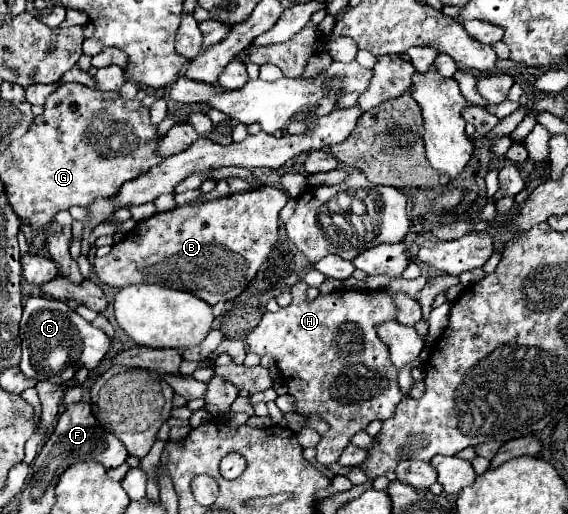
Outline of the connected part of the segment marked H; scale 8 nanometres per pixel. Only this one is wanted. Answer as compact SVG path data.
M296 283L292 287L292 303L276 313L264 313L262 321L248 333L244 339L244 351L256 353L260 357L270 355L284 383L288 385L288 393L296 399L296 409L300 415L322 413L322 419L330 425L330 431L316 445L316 461L320 465L332 465L338 461L340 453L350 445L352 435L364 431L370 421L386 421L394 415L402 393L396 383L396 369L392 369L392 361L388 357L388 347L380 341L376 327L384 321L394 321L398 317L398 303L394 299L392 289L380 291L364 291L364 289L348 289L336 291L328 295L318 295L314 301L306 301L306 285Z

